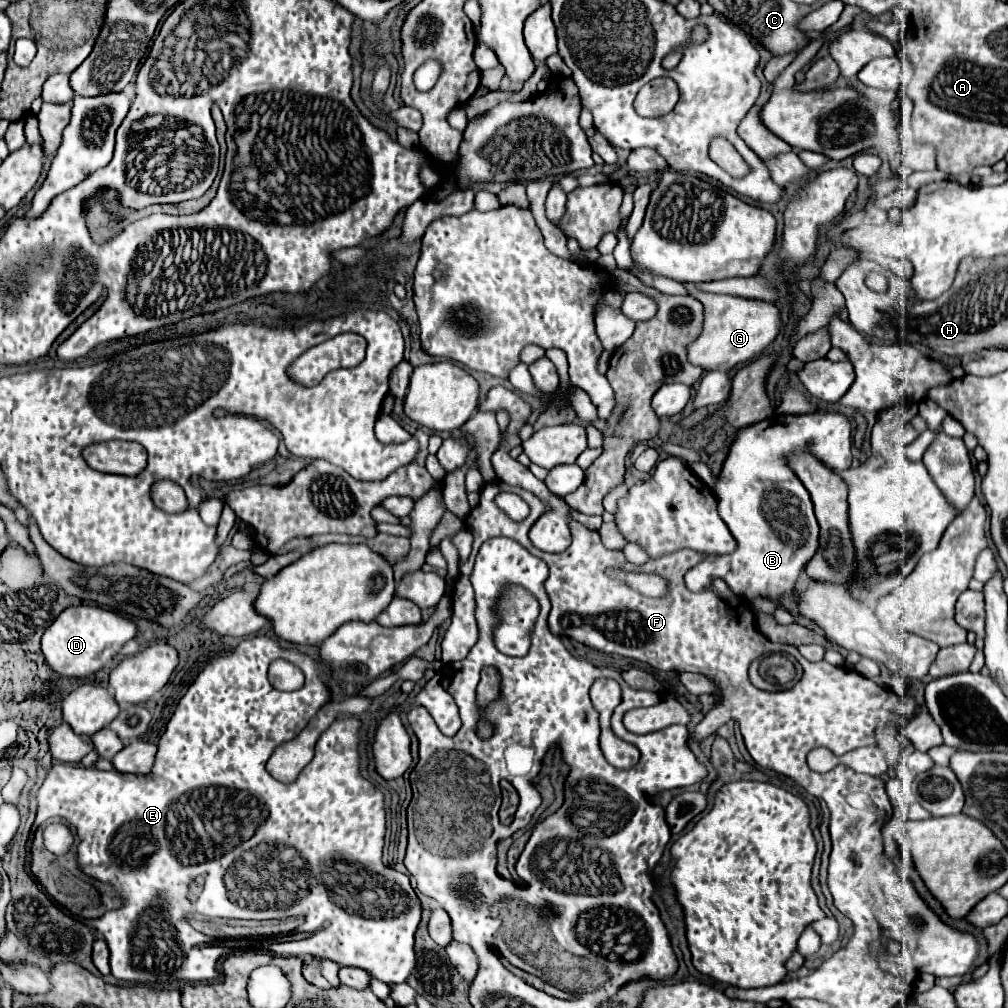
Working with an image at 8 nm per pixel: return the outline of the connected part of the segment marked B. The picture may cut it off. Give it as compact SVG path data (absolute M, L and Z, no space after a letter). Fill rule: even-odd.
M806 414L806 416L774 416L762 420L754 426L738 430L738 438L730 448L730 454L724 462L722 474L716 480L714 494L718 498L718 510L734 540L738 542L736 550L730 554L708 554L700 564L690 568L688 586L698 592L710 586L712 578L722 578L730 586L730 590L744 598L770 598L774 602L782 602L784 598L794 598L794 588L800 572L814 558L818 550L818 522L812 510L812 500L808 490L800 484L800 480L788 470L784 456L792 450L808 448L816 458L824 458L824 464L834 470L844 470L852 462L850 454L850 422L842 414Z

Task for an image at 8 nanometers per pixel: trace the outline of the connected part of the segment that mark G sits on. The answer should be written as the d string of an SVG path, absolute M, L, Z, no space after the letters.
M684 284L690 295L704 304L704 330L698 340L690 344L688 358L692 364L702 366L704 370L730 370L736 364L746 364L758 358L778 336L782 318L780 310L762 300L748 300L740 296L724 296L724 294L704 293L694 284Z

